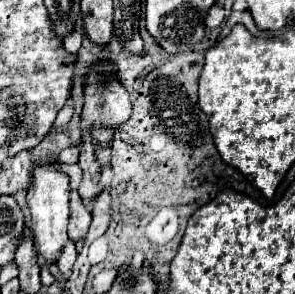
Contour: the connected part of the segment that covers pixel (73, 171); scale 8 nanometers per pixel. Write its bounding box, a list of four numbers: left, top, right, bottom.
[59,164,81,190]

